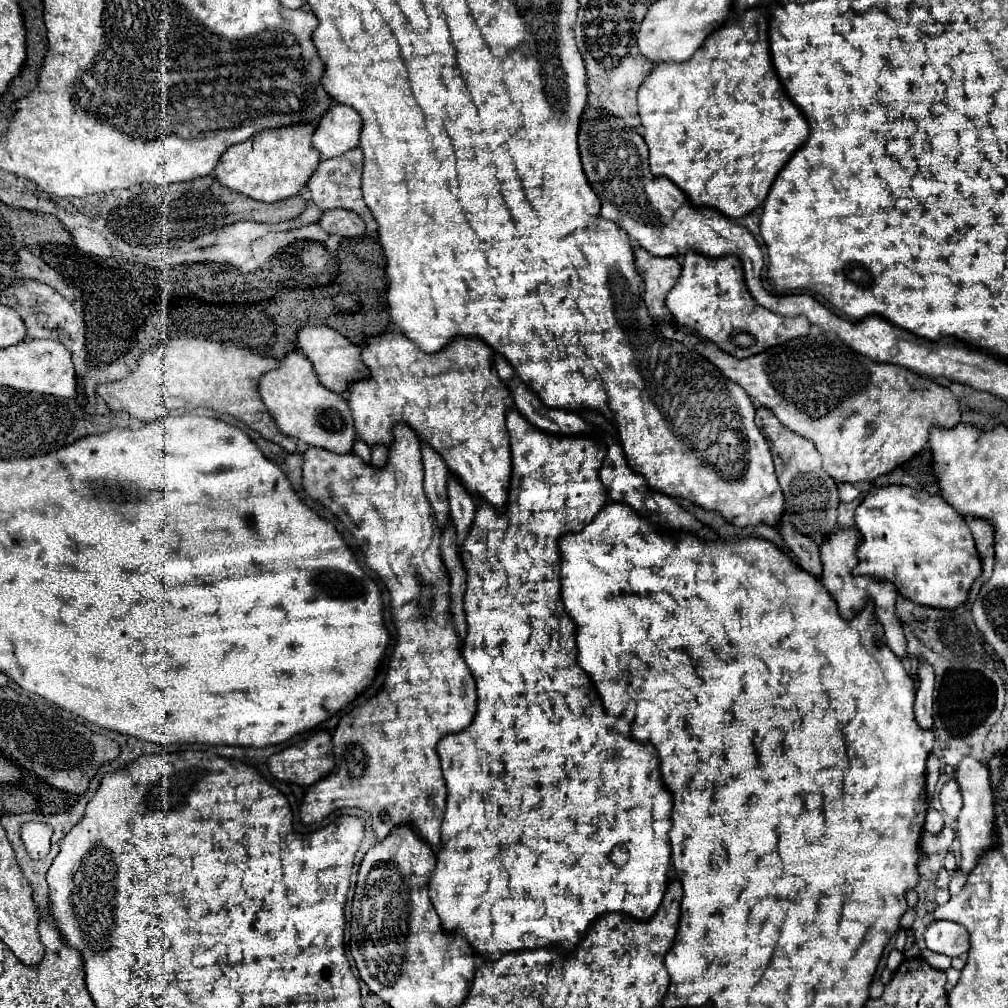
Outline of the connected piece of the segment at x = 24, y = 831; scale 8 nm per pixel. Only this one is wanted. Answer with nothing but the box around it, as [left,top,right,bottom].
[20,822,52,860]

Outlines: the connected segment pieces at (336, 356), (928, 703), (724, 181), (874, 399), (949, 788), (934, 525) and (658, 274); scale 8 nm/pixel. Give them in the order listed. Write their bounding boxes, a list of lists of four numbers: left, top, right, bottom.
[[298,326,370,394],[914,662,934,730],[638,8,808,220],[696,334,960,482],[938,780,962,818],[854,486,982,610],[634,248,680,324]]

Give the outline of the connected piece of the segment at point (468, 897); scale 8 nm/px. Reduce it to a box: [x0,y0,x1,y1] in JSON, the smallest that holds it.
[428,410,672,960]

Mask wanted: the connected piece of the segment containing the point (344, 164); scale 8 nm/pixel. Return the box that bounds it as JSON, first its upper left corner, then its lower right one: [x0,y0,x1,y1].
[308,148,376,230]

